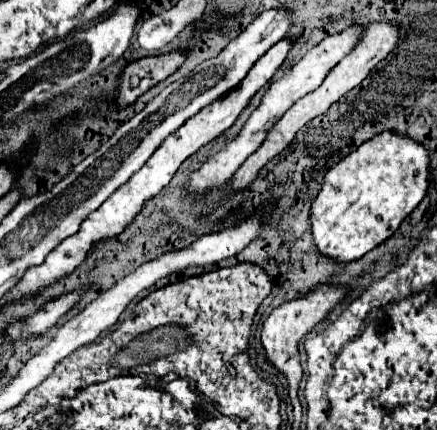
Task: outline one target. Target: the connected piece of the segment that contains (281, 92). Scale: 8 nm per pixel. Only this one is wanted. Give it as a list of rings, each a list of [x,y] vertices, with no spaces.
[[[354,23],[354,25],[350,25],[348,29],[344,29],[342,33],[336,33],[336,35],[326,37],[326,39],[320,41],[314,49],[310,49],[282,79],[274,81],[274,83],[270,85],[270,89],[266,91],[266,95],[262,97],[260,107],[250,115],[250,119],[246,121],[246,125],[244,125],[242,131],[238,133],[238,137],[236,137],[232,143],[228,143],[218,155],[210,157],[210,159],[202,165],[200,171],[192,173],[188,187],[190,187],[192,191],[206,191],[206,189],[210,189],[210,187],[214,187],[214,185],[222,185],[224,181],[228,181],[228,179],[236,173],[236,169],[238,169],[254,151],[258,151],[258,147],[266,141],[266,135],[268,135],[270,127],[274,127],[274,123],[278,123],[278,119],[282,119],[284,111],[288,111],[298,99],[302,99],[304,95],[312,93],[314,89],[318,89],[318,87],[322,85],[322,81],[326,79],[326,75],[342,61],[342,57],[348,55],[350,49],[354,49],[354,43],[358,43],[358,37],[362,37],[362,31],[364,31],[364,29],[366,29],[366,27]]]

